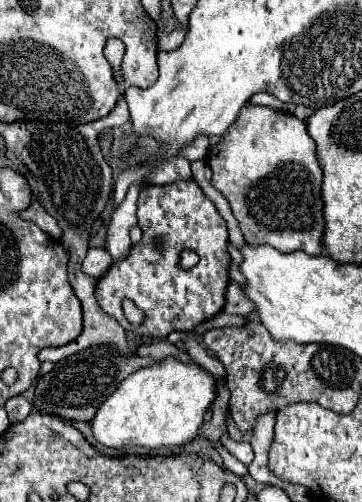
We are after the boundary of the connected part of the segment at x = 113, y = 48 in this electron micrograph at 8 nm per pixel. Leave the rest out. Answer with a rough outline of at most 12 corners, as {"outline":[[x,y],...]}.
{"outline":[[121,40],[106,42],[104,55],[114,70],[122,81],[120,65],[124,56]]}

